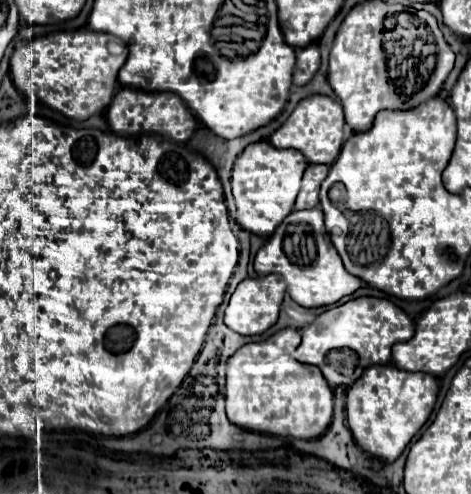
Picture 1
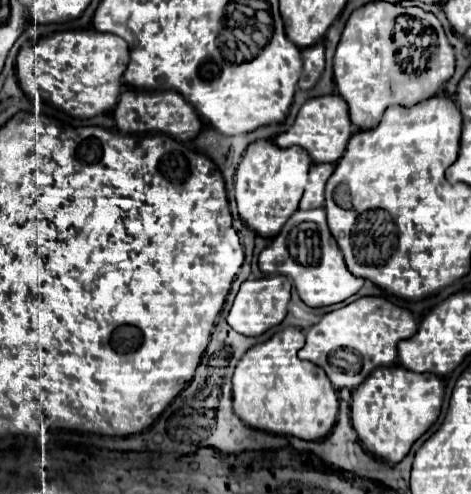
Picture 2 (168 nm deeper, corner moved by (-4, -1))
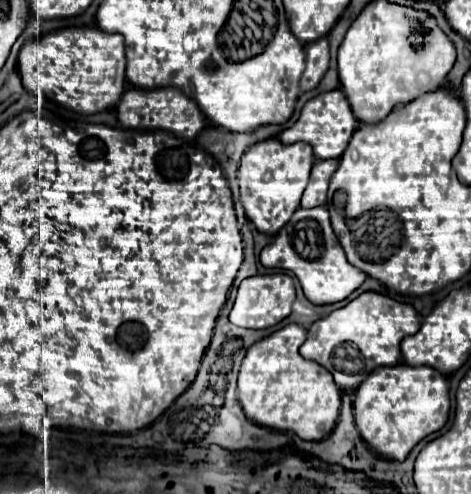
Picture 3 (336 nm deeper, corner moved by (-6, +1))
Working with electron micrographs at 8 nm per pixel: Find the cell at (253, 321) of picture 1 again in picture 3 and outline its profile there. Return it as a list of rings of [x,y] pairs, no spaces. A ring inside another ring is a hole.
[[[279,272],[279,274],[251,276],[241,282],[237,300],[229,314],[229,320],[241,328],[253,328],[253,330],[269,328],[269,326],[279,324],[283,318],[287,318],[291,314],[293,300],[295,300],[295,286],[293,286],[293,280],[289,274]]]

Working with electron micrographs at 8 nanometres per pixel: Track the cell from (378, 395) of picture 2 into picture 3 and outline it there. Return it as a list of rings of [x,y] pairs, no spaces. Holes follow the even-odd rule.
[[[379,366],[357,388],[353,412],[363,440],[381,456],[403,462],[413,446],[441,430],[449,418],[449,386],[441,372],[429,366]]]

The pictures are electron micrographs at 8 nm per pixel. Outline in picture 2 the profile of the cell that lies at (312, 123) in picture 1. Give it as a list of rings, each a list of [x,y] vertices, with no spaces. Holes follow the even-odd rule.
[[[327,94],[327,96],[307,100],[301,106],[295,124],[285,134],[279,134],[275,138],[275,144],[279,148],[289,148],[289,146],[295,144],[295,146],[305,148],[309,152],[309,156],[313,158],[313,162],[331,162],[331,164],[335,164],[345,152],[349,136],[351,136],[351,120],[349,120],[345,100],[339,94]]]

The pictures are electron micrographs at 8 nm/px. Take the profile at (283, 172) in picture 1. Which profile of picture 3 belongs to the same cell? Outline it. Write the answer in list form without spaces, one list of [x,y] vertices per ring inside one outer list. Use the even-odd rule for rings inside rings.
[[[277,138],[257,142],[242,155],[236,172],[240,201],[247,219],[255,224],[259,232],[277,234],[277,230],[289,222],[293,212],[299,208],[313,160],[315,158],[309,144],[295,142],[285,146]]]

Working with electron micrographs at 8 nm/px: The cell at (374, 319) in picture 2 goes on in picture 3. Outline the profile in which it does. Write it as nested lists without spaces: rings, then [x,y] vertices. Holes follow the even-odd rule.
[[[363,292],[347,306],[313,322],[299,352],[303,358],[327,368],[339,388],[357,388],[377,366],[395,366],[401,358],[401,340],[415,334],[419,326],[421,320],[411,304],[401,304],[377,292]]]

